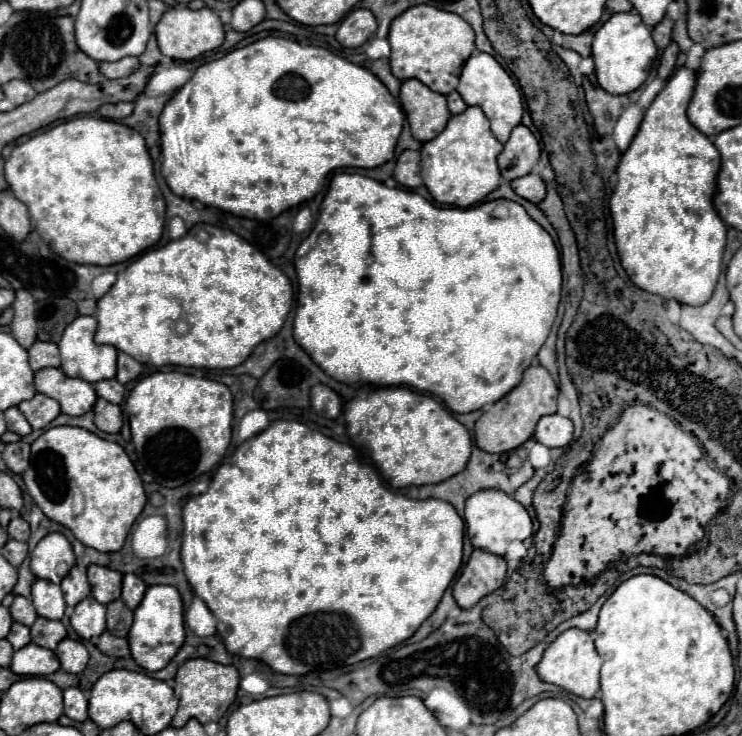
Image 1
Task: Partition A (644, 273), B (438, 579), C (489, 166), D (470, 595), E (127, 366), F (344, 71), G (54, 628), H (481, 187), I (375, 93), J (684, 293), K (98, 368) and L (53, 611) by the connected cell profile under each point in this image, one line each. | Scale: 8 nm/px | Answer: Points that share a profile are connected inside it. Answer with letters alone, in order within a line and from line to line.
A J
B
C H
D
E
F I
G
K
L

